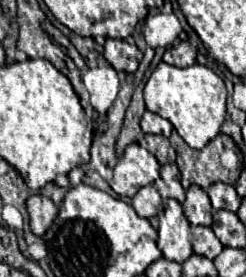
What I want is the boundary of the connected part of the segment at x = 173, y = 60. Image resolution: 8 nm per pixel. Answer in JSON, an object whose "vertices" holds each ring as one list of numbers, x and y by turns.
{"vertices":[[188,41,172,45,164,53,164,63,174,67,190,67,196,63,196,49]]}

